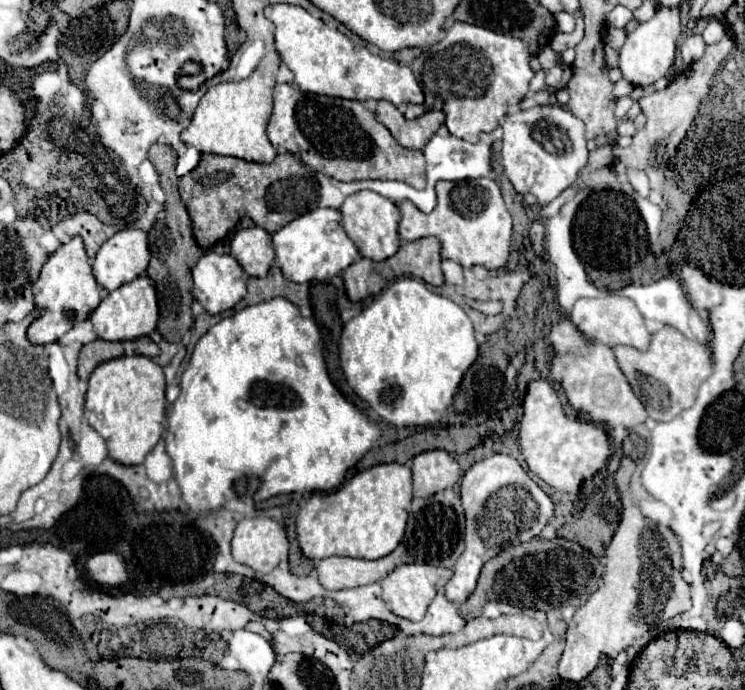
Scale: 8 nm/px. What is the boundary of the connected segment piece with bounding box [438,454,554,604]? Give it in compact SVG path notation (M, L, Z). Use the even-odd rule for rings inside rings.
M494 454L472 464L462 478L460 496L466 512L466 550L454 566L454 574L450 570L450 578L438 588L438 591L441 590L448 582L446 598L456 604L466 602L466 598L474 592L480 568L486 560L506 546L540 536L542 528L554 516L550 496L528 476L522 464L508 454Z

